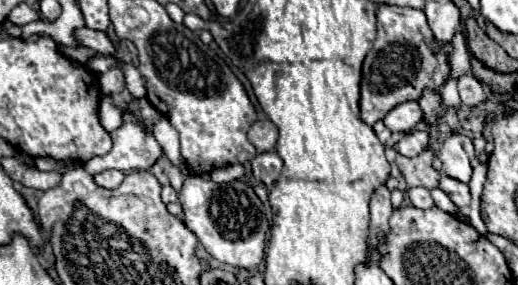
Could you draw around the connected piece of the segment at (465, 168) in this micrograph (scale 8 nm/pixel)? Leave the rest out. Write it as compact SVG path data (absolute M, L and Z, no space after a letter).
M451 134L443 140L443 144L437 150L437 156L443 162L443 172L455 180L469 182L473 166L477 164L477 156L473 150L471 138L463 134Z

